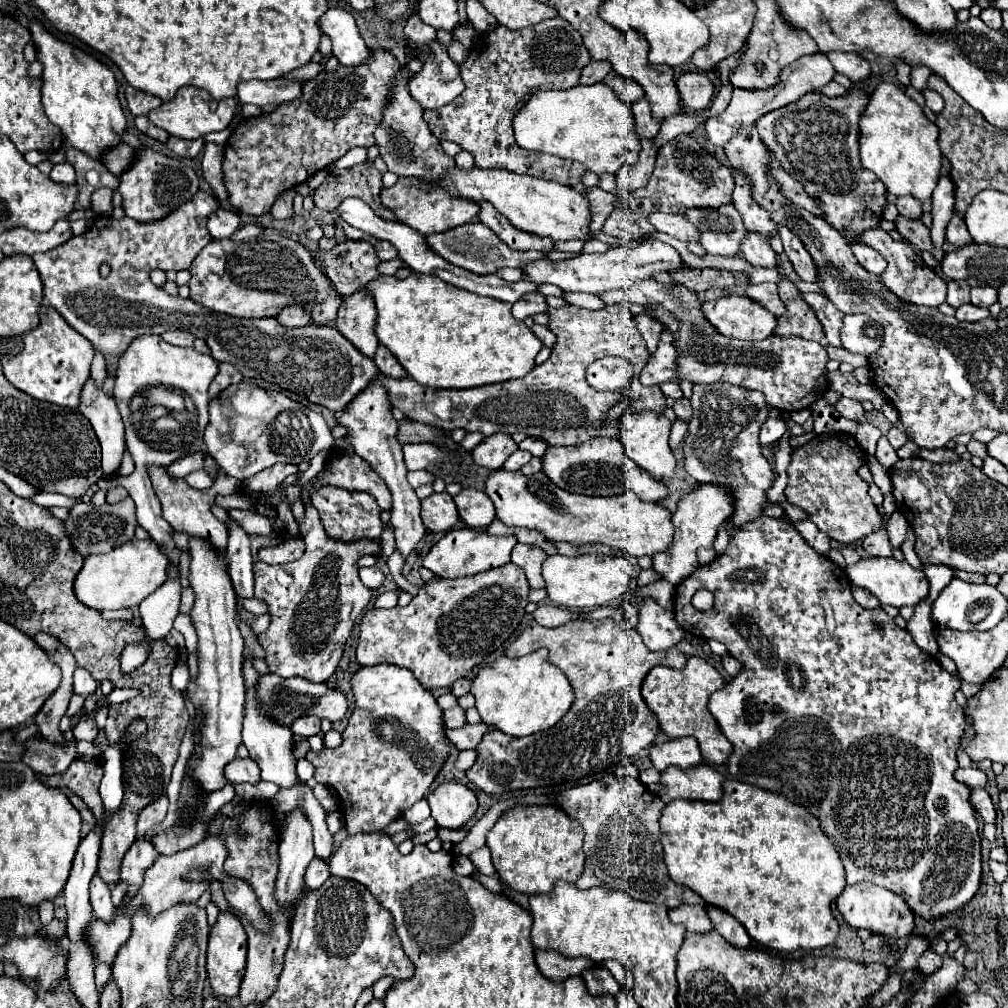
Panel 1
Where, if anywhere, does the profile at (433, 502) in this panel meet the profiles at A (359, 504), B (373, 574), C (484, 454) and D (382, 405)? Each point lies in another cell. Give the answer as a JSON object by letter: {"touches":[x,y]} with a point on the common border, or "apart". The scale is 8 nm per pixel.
{"A":"apart","B":"apart","C":"apart","D":{"touches":[421,516]}}

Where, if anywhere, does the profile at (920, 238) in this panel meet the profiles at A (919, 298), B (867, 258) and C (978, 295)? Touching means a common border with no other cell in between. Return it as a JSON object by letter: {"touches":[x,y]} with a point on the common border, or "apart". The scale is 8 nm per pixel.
{"A":{"touches":[912,245]},"B":"apart","C":"apart"}

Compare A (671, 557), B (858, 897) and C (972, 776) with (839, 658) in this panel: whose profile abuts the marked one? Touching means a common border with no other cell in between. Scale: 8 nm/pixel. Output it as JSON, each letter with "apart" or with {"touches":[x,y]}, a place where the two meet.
{"A":{"touches":[687,577]},"B":{"touches":[886,889]},"C":{"touches":[959,781]}}

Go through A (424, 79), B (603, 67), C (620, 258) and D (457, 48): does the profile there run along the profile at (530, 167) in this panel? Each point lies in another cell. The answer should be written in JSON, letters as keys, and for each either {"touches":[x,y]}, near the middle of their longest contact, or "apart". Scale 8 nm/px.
{"A":{"touches":[455,97]},"B":{"touches":[581,71]},"C":"apart","D":{"touches":[465,59]}}

